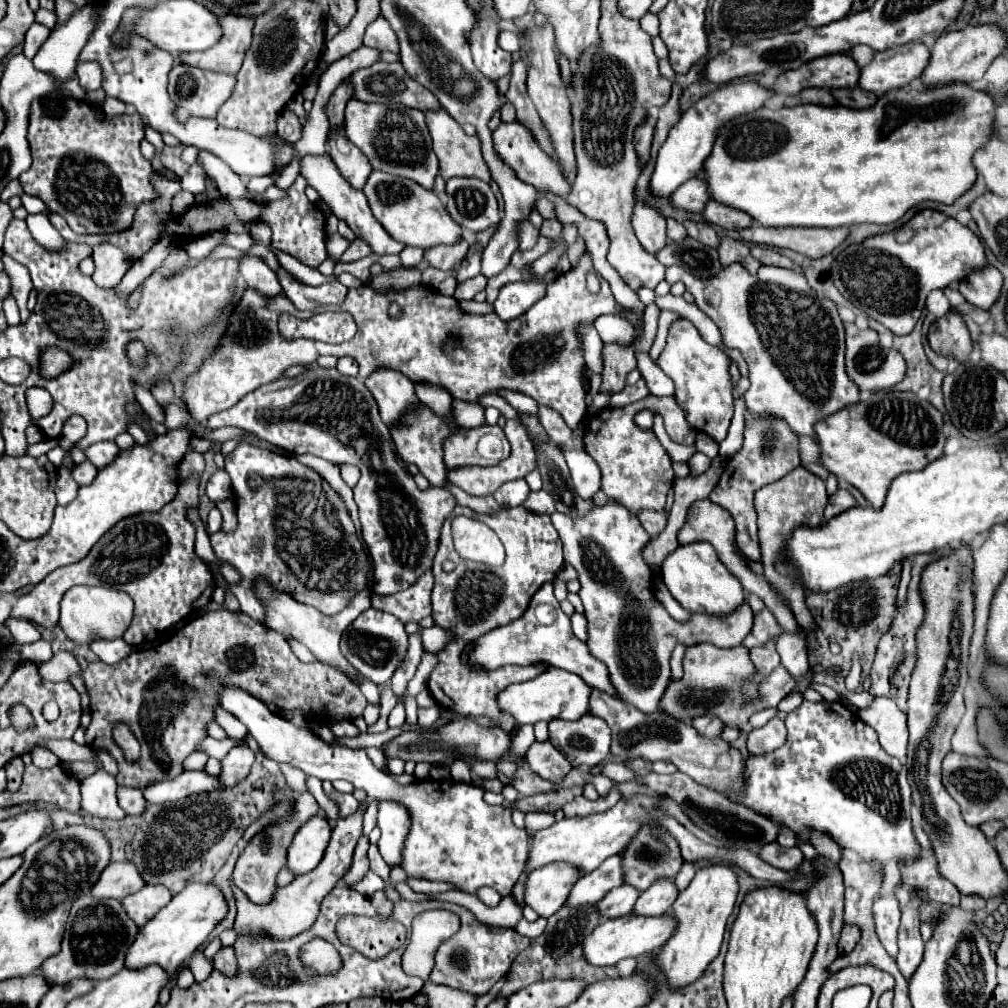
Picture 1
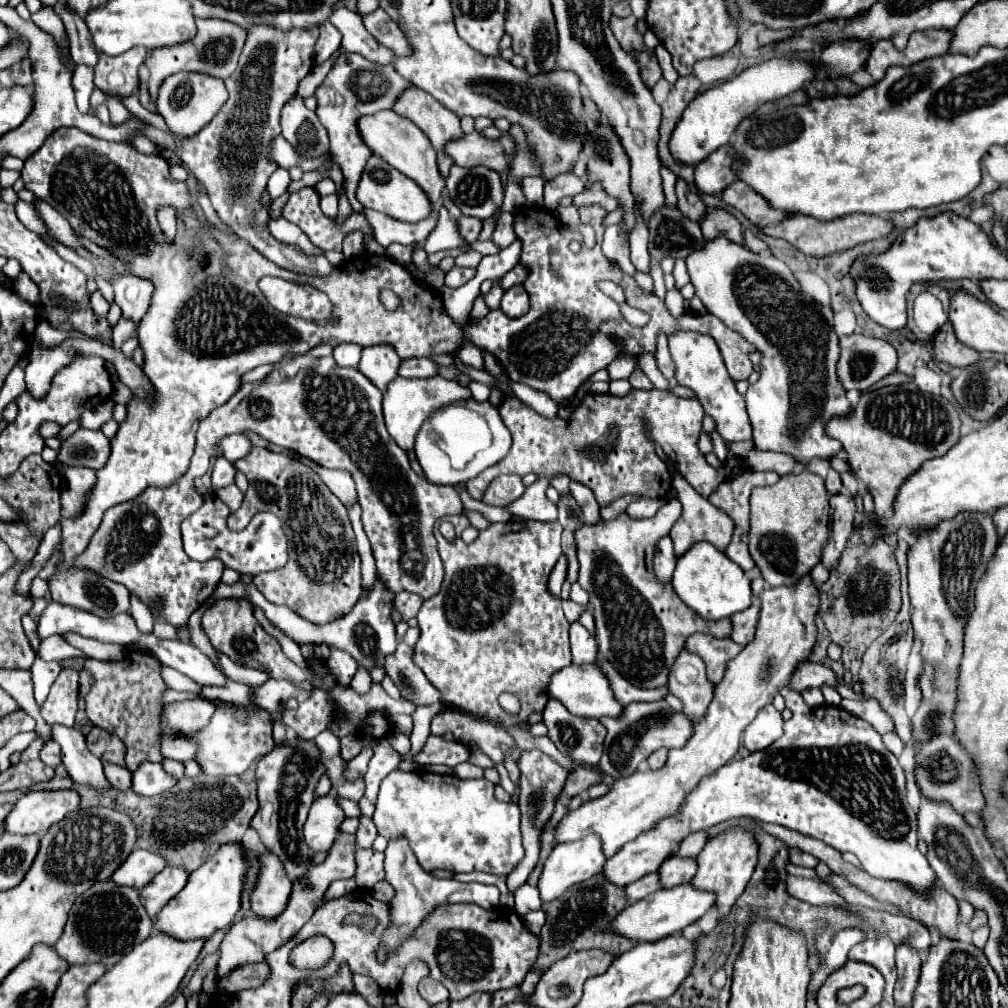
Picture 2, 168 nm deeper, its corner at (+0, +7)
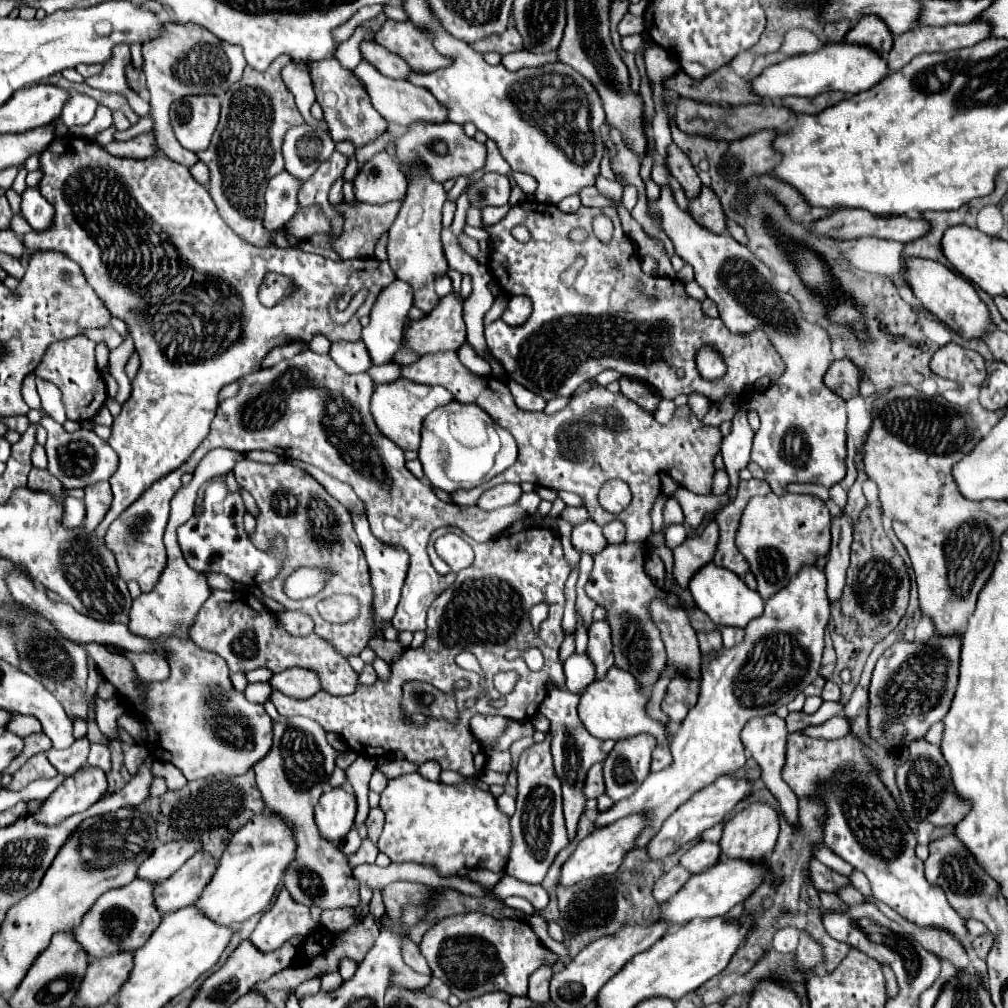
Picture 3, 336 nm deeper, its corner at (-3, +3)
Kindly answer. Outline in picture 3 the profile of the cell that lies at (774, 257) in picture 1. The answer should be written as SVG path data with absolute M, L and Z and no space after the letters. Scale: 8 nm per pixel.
M728 219L728 221L726 221L726 231L728 231L728 233L730 233L738 243L746 245L746 241L748 241L748 239L746 239L746 235L744 235L744 229L742 229L738 223L734 223L734 221L730 221L730 219Z

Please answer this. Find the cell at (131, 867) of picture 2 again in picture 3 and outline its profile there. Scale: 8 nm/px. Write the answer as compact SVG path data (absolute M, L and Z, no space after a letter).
M166 843L160 845L138 869L140 879L150 879L154 883L168 879L176 873L194 853L198 851L198 843Z

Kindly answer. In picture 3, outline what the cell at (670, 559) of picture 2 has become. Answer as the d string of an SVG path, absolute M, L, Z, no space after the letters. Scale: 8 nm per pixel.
M666 525L666 543L676 543L676 547L686 539L686 527L684 525Z

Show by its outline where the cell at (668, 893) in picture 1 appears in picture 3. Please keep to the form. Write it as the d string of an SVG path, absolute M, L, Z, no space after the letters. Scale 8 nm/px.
M700 841L696 843L694 847L690 847L682 859L680 859L680 865L686 867L688 871L694 871L694 873L702 873L706 869L710 869L712 865L716 865L722 857L722 849L720 849L720 843L712 843L712 841Z

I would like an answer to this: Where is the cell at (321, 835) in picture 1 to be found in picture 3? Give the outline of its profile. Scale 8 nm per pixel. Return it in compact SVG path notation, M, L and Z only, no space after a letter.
M338 787L322 793L322 799L316 805L316 825L324 839L334 841L342 839L354 823L356 815L356 797L354 793Z

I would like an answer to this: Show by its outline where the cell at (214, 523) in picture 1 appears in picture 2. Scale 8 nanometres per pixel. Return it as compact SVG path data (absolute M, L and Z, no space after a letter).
M213 497L207 499L199 511L195 511L181 523L183 547L191 559L195 561L221 559L225 567L231 567L237 573L251 573L251 575L257 575L261 571L273 571L287 563L287 537L283 531L283 523L277 516L269 512L257 513L246 529L233 532L227 529L227 515L229 515L227 505L217 497Z

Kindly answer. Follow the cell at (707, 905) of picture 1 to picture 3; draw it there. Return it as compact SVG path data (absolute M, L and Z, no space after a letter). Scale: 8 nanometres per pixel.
M752 803L738 811L726 825L724 825L724 835L720 839L722 855L728 859L764 859L764 855L770 855L774 849L774 843L778 839L780 831L780 815L778 809L768 805L768 803Z

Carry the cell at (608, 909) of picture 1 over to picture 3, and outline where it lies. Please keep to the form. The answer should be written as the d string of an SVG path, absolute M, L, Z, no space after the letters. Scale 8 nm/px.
M676 865L676 867L672 867L666 875L662 875L658 881L656 881L656 885L654 885L654 897L656 897L656 901L658 903L664 903L666 899L670 899L672 895L676 895L682 887L684 887L684 883L686 883L686 879L690 879L692 877L692 873L690 871L686 871L682 865Z

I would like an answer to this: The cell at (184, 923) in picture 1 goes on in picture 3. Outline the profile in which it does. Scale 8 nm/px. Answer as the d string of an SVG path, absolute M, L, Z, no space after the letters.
M266 807L260 815L254 815L254 819L246 823L246 827L234 833L224 855L218 861L214 879L200 895L196 907L212 921L222 925L242 923L248 917L264 911L282 885L284 873L294 861L296 847L294 827L290 827L290 823L286 823L280 815L274 815L274 811Z

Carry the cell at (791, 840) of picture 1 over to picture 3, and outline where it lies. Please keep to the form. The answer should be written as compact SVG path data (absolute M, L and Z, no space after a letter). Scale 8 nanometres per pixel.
M819 892L819 897L822 904L822 909L827 912L843 913L846 912L848 906L844 903L837 894Z

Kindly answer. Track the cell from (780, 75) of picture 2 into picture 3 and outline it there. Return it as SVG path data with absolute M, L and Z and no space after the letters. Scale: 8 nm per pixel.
M828 41L822 49L814 53L804 53L798 57L788 57L778 65L764 69L760 77L752 81L752 91L766 101L778 101L786 95L800 95L800 97L814 97L824 91L842 91L842 93L862 93L874 85L878 85L890 69L886 67L886 59L866 45L854 43L832 43Z

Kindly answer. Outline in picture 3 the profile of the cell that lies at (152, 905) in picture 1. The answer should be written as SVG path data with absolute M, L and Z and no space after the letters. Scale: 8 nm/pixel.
M198 851L192 859L188 859L182 869L178 869L172 877L158 883L154 899L160 913L178 911L182 907L194 905L202 895L206 883L214 877L216 871L214 855L206 855L206 851Z

